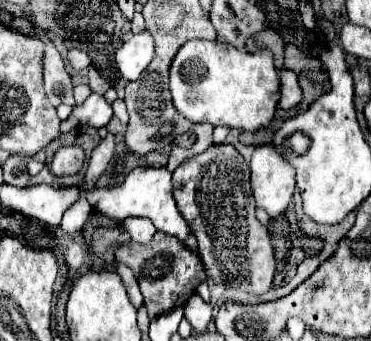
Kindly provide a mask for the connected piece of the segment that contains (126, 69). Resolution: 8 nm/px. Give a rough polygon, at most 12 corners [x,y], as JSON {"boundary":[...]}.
{"boundary":[[140,32],[116,50],[116,68],[136,80],[154,56],[152,36]]}

